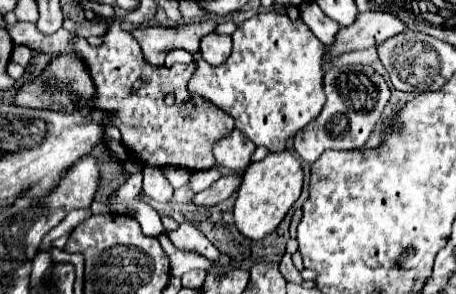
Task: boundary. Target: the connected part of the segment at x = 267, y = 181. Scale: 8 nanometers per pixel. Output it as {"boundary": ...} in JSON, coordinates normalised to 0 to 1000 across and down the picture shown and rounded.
{"boundary":[[[634,510],[599,517],[572,551],[546,558],[533,592],[533,626],[515,680],[520,782],[546,816],[577,816],[586,796],[594,796],[612,769],[612,755],[651,687],[651,673],[660,667],[660,639],[664,639],[664,571],[656,537],[638,524]]]}

